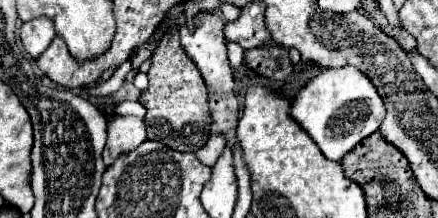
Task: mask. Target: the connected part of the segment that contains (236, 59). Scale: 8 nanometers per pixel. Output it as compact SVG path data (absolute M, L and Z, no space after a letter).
M228 42L228 58L230 58L230 66L232 68L238 68L242 64L242 58L244 58L244 50L234 44L234 42Z

